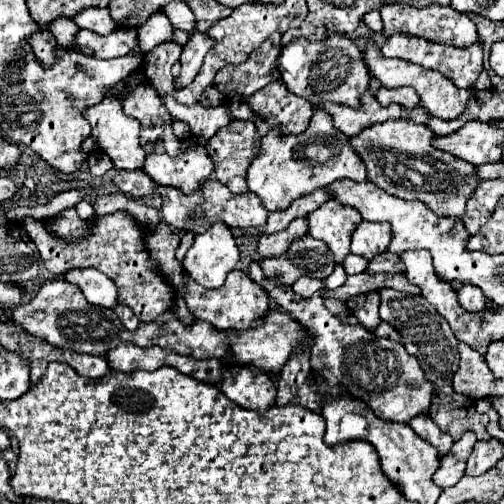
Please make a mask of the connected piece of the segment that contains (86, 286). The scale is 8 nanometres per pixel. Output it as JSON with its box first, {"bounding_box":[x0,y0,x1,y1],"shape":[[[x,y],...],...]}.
{"bounding_box":[66,270,116,308],"shape":[[[70,270],[66,280],[76,284],[90,304],[104,308],[116,306],[116,286],[98,270]]]}

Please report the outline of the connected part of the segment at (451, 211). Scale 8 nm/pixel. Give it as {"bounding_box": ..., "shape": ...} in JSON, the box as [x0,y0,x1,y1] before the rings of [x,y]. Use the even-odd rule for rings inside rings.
{"bounding_box":[350,118,480,216],"shape":[[[398,118],[364,128],[358,136],[350,138],[350,146],[364,162],[368,180],[384,192],[402,200],[420,200],[438,216],[462,216],[480,180],[472,164],[448,152],[434,150],[432,138],[434,132],[428,126]]]}

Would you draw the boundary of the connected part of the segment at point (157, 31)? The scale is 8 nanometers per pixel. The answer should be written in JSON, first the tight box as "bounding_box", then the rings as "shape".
{"bounding_box":[138,12,172,54],"shape":[[[156,12],[148,18],[148,22],[144,22],[144,26],[138,28],[138,38],[140,38],[140,52],[146,54],[150,52],[154,46],[160,46],[164,42],[172,42],[172,24],[168,22],[168,18],[162,12]]]}

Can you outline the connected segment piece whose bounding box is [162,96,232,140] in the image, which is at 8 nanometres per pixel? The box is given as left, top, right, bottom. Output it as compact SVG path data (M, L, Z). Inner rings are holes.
M162 96L162 102L168 108L172 118L184 120L192 126L192 134L198 140L210 140L218 128L232 122L226 104L220 104L220 106L202 106L202 104L184 106L184 104L176 102L174 98L164 98L164 96Z

